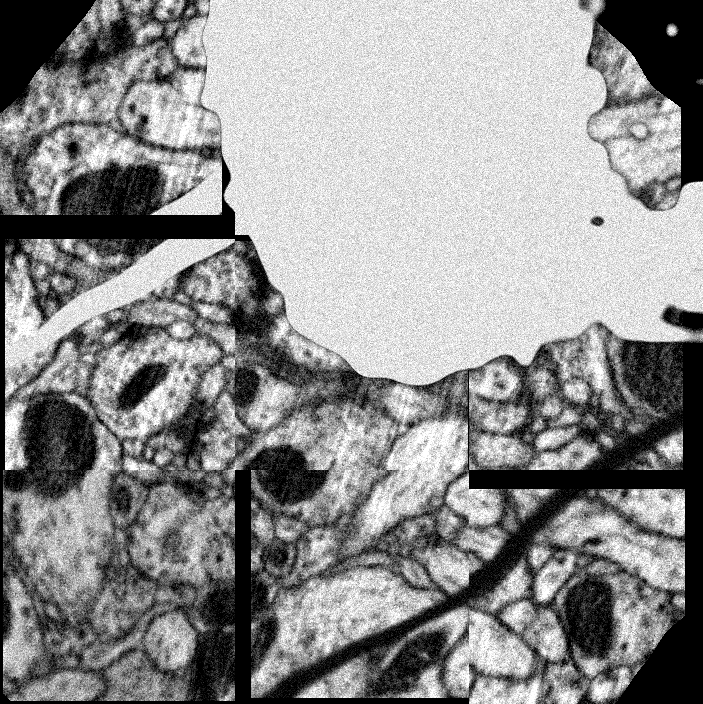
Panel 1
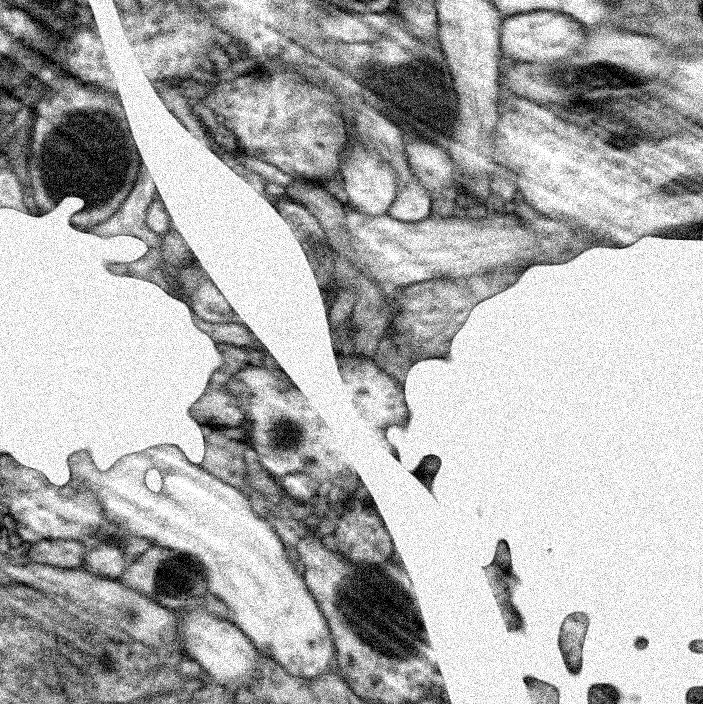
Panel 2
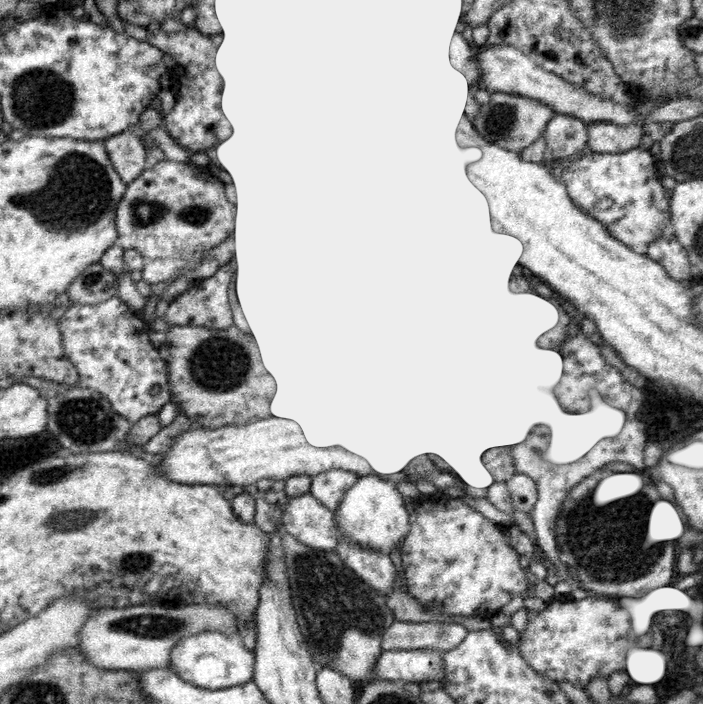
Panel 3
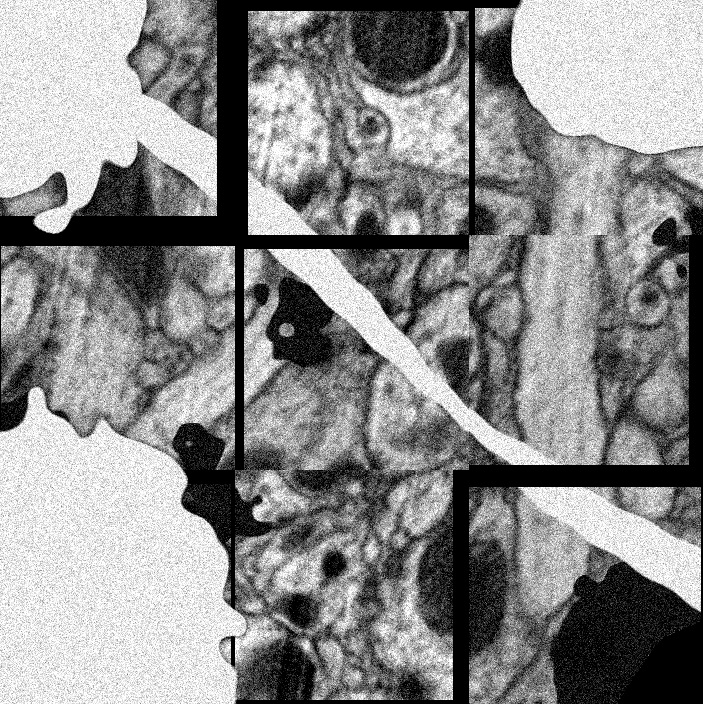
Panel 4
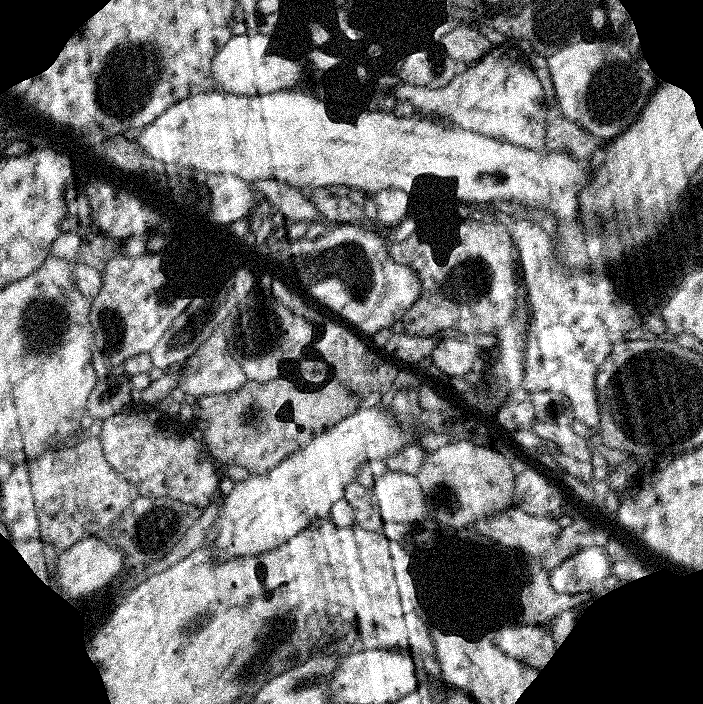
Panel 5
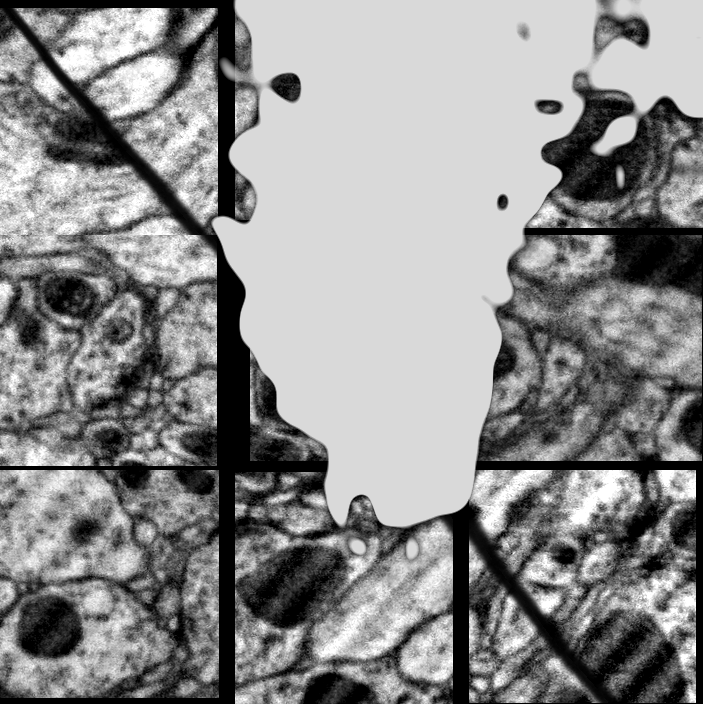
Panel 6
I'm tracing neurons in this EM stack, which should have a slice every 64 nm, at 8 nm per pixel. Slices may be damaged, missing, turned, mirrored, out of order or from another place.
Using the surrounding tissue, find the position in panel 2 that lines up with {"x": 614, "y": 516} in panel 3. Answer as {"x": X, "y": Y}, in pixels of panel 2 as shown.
{"x": 82, "y": 178}

